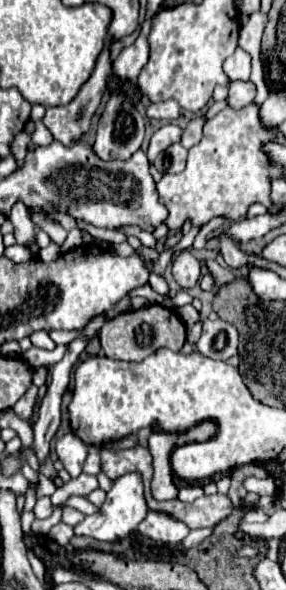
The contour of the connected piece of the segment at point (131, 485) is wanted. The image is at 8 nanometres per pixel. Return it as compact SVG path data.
M127 472L113 482L113 488L107 492L107 500L101 506L101 512L97 512L93 516L85 516L85 520L75 526L75 536L91 536L95 540L115 542L117 538L129 536L131 530L135 530L137 524L147 516L147 512L149 512L149 508L145 502L143 478L139 472Z

